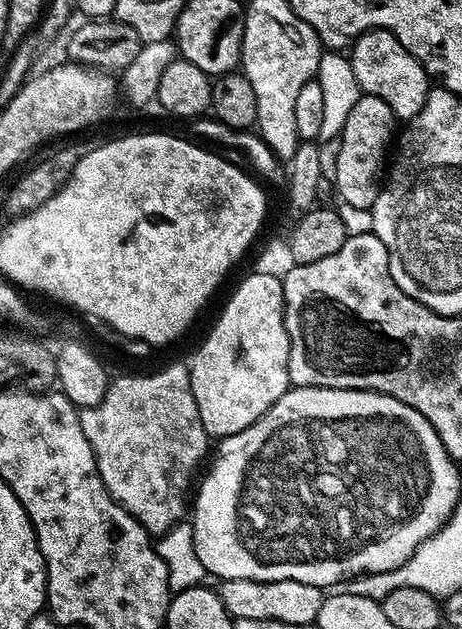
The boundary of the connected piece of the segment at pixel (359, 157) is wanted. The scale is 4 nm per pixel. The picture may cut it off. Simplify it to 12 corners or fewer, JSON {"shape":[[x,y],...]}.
{"shape":[[364,94],[335,145],[342,202],[372,210],[395,141],[391,107]]}

